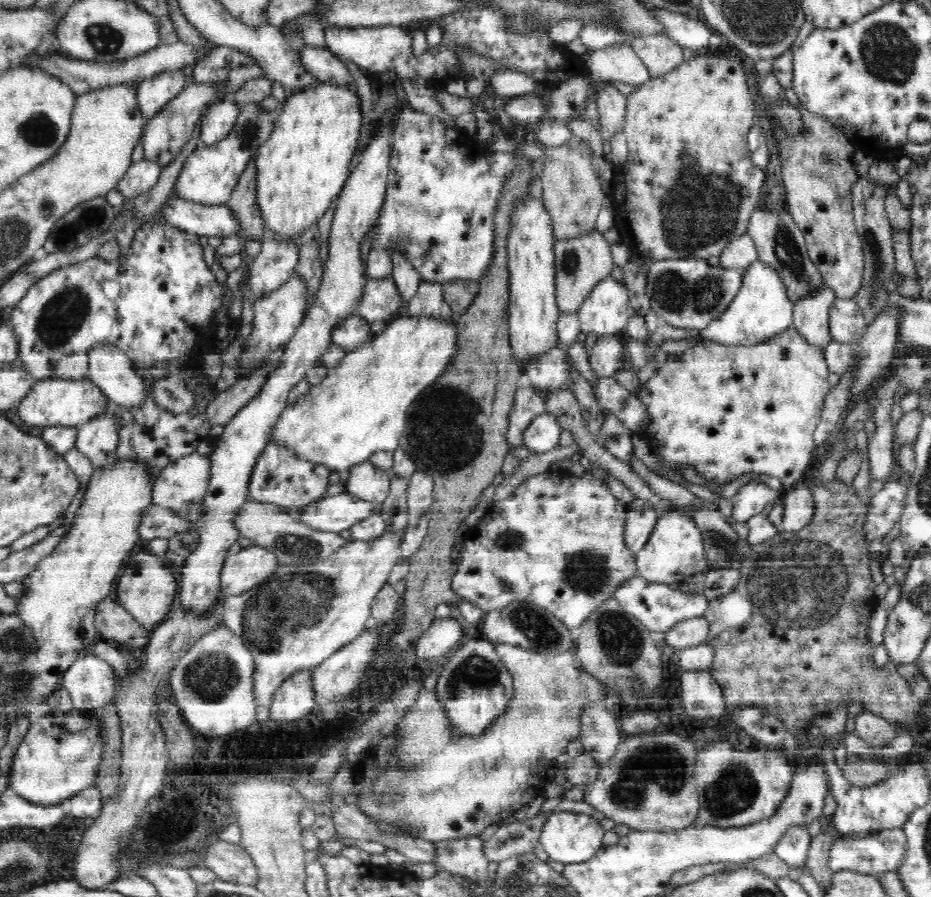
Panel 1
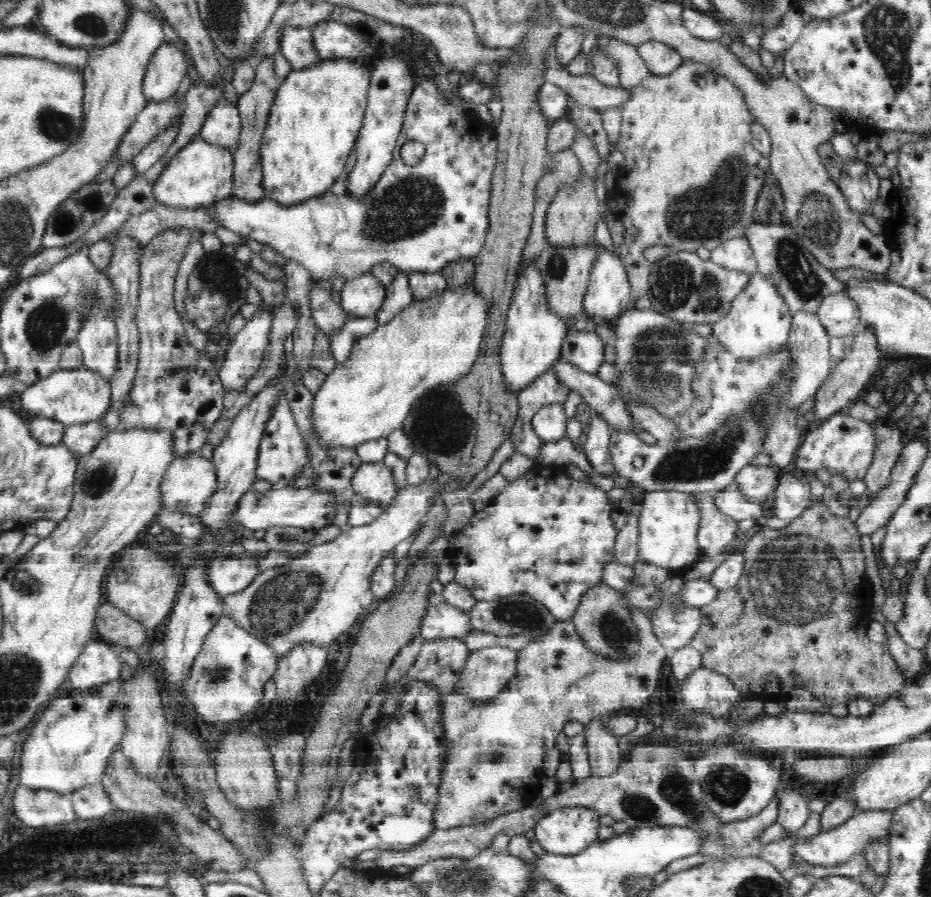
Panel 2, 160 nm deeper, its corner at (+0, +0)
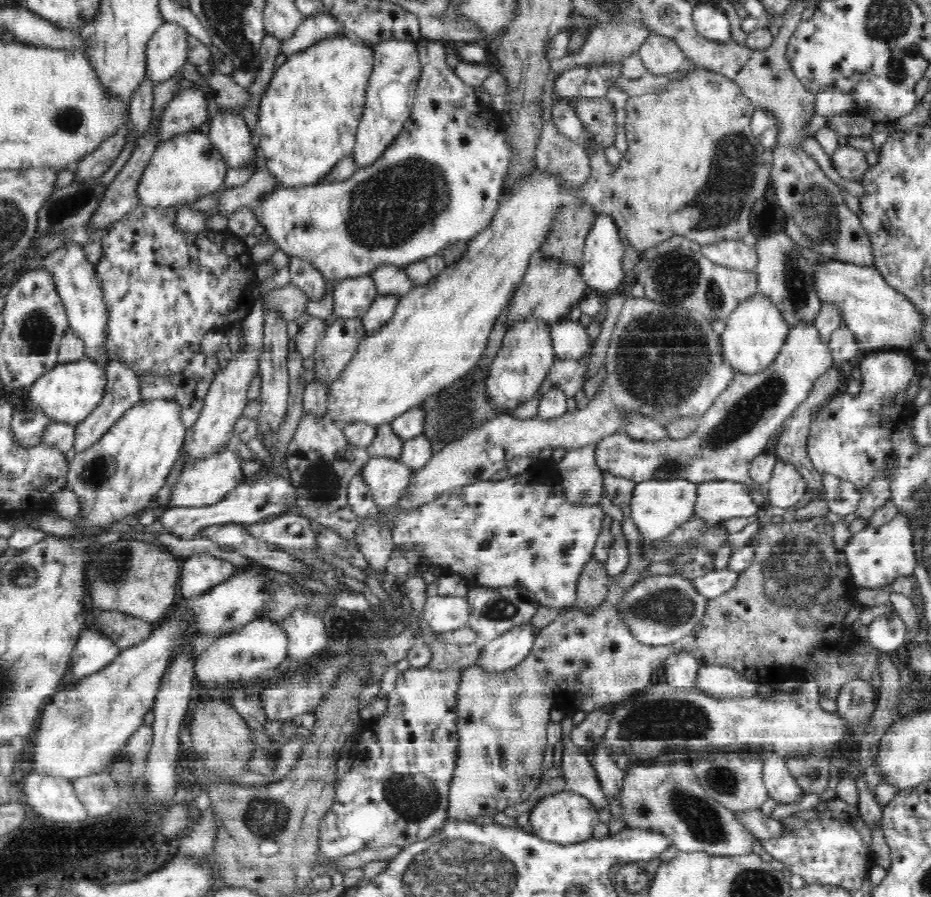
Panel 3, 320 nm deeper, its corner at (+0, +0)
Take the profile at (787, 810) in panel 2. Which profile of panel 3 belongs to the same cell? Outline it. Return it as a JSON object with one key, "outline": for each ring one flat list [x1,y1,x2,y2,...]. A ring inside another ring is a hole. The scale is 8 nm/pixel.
{"outline":[[766,753,763,762,763,783,768,794,777,802,792,802,804,791,790,774,784,757,776,753]]}

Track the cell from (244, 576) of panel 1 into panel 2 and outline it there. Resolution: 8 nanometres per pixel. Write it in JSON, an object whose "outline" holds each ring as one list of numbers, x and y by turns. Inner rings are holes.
{"outline":[[247,551,238,558,229,554,222,555,209,568,208,581,212,589,222,598,244,591,260,574,256,565,258,559]]}

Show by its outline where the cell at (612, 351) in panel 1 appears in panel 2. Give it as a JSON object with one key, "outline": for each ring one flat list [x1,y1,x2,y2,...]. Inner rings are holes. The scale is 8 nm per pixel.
{"outline":[[570,328,563,340,561,358,580,370,596,374,605,362,605,344,594,331]]}

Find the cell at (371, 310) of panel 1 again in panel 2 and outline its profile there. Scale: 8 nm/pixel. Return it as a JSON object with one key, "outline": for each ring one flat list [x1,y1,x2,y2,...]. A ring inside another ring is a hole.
{"outline":[[371,272,347,279,341,288,341,307,354,317,375,317,385,297,384,286]]}

